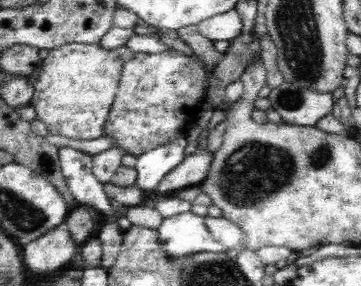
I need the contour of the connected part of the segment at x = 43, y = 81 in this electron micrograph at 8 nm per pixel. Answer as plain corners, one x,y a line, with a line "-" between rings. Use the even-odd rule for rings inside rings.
72,42
54,48
42,60
42,69
34,83
32,106
52,135
69,139
92,140
107,136
106,124
115,100
122,66
135,52
125,45
107,49
100,43

